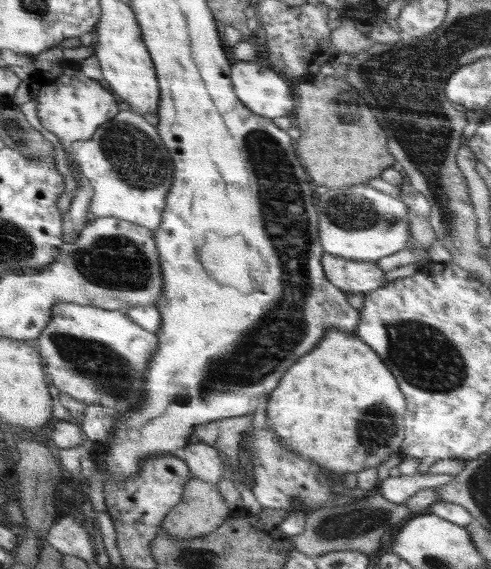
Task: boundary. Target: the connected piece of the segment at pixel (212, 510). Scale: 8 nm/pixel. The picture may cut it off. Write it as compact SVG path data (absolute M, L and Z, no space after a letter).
M192 477L186 482L186 485L184 485L182 500L164 517L160 529L165 530L167 535L176 542L202 538L216 531L218 527L221 527L222 523L230 517L230 514L231 512L226 508L226 504L224 504L222 495L220 495L216 484L206 483L206 481L200 481L200 479Z

